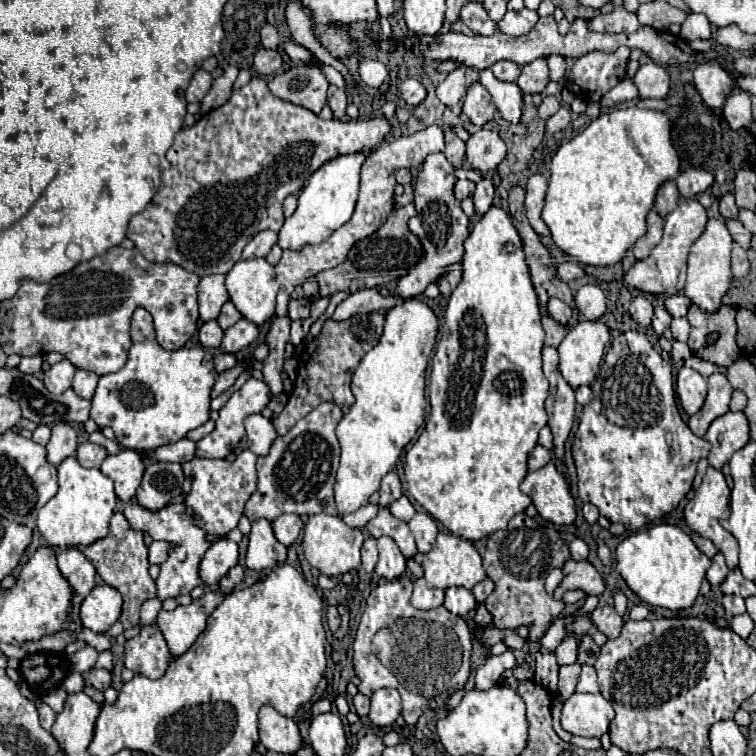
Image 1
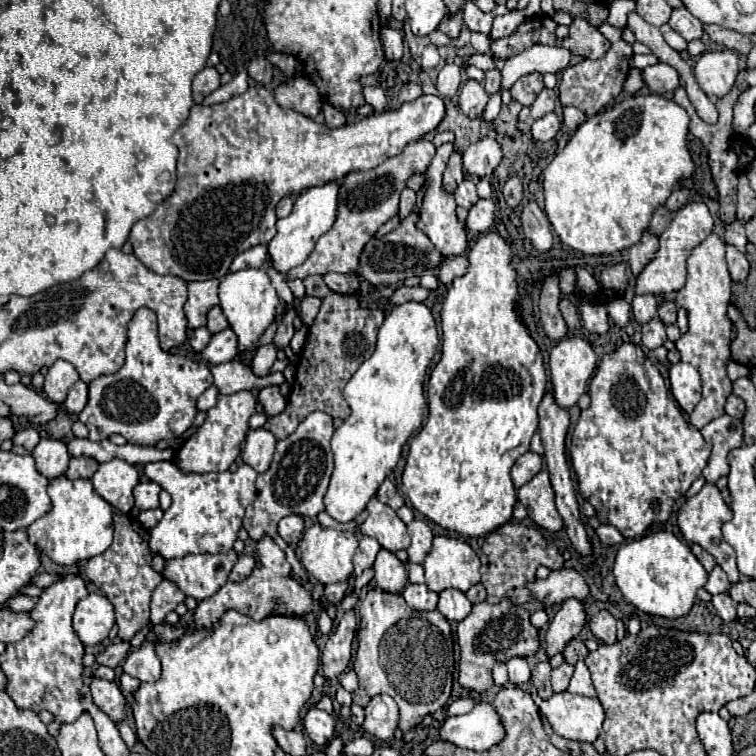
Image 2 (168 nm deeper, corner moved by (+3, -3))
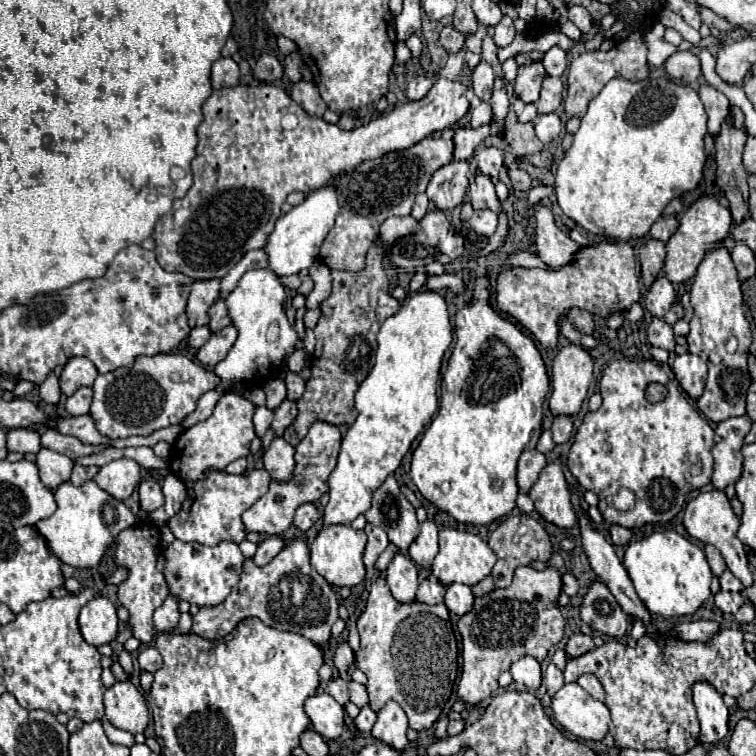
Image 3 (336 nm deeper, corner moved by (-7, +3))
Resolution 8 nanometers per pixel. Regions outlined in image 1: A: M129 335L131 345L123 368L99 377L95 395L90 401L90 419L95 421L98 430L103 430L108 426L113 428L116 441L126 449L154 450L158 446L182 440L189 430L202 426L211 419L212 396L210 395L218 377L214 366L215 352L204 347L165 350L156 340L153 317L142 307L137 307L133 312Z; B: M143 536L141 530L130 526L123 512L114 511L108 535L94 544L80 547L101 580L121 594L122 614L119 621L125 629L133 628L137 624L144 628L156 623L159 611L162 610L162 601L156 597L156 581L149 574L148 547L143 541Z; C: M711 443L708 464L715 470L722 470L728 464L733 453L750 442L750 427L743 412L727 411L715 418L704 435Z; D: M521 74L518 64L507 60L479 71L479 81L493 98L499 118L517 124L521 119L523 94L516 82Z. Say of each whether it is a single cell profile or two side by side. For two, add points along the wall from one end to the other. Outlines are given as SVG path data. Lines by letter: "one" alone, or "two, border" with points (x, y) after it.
A: one
B: two, border (155, 597), (147, 599), (141, 605), (139, 609), (139, 623)
C: one
D: two, border (490, 69), (498, 79), (515, 83)

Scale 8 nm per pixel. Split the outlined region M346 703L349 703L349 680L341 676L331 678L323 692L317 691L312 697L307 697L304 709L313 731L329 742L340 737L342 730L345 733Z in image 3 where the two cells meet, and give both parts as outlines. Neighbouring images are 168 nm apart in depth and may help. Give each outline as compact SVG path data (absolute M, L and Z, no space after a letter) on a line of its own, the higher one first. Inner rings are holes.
M337 677L331 678L323 692L328 693L336 699L340 705L346 705L349 703L349 680L346 678Z
M317 691L312 697L307 697L304 709L310 719L310 727L325 740L332 742L331 739L340 737L342 730L345 733L344 706L328 693Z

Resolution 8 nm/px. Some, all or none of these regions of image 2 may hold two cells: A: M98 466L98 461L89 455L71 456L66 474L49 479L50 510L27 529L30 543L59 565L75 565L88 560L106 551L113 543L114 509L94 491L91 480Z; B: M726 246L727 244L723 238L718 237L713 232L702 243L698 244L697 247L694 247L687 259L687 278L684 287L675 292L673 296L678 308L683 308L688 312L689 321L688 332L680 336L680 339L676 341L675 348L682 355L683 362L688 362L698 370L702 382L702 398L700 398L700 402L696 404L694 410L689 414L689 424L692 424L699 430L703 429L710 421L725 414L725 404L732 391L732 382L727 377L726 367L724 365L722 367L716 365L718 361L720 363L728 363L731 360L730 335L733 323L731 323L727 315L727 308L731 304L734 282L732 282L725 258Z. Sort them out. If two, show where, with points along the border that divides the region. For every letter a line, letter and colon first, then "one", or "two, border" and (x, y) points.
A: two, border (64, 474), (70, 478), (83, 477), (90, 479)
B: one

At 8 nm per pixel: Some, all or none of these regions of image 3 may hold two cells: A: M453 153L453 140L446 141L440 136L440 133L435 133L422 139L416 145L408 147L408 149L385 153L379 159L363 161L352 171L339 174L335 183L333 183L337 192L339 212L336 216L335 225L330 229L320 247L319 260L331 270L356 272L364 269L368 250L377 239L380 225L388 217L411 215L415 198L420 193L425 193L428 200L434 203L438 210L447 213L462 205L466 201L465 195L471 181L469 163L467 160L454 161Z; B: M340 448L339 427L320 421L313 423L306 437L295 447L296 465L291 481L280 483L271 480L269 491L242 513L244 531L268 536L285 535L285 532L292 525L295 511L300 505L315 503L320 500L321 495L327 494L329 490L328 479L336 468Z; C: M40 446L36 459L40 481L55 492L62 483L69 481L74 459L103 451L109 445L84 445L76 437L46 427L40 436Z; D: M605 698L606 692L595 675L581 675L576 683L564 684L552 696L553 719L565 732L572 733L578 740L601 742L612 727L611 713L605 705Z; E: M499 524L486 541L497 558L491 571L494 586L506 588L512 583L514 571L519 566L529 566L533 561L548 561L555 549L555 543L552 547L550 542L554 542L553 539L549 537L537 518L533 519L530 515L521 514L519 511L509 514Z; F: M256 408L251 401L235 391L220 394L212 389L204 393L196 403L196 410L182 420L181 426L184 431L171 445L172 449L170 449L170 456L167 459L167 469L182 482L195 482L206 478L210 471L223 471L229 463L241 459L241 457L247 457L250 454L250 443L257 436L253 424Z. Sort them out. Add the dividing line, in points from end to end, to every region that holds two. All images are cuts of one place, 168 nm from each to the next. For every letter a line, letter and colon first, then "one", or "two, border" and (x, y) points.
A: two, border (452, 160), (432, 174), (425, 192)
B: one
C: two, border (41, 448), (54, 449), (73, 459)
D: two, border (577, 681), (589, 694), (604, 702)
E: one
F: two, border (221, 394), (215, 402), (211, 413), (206, 418), (184, 430)

